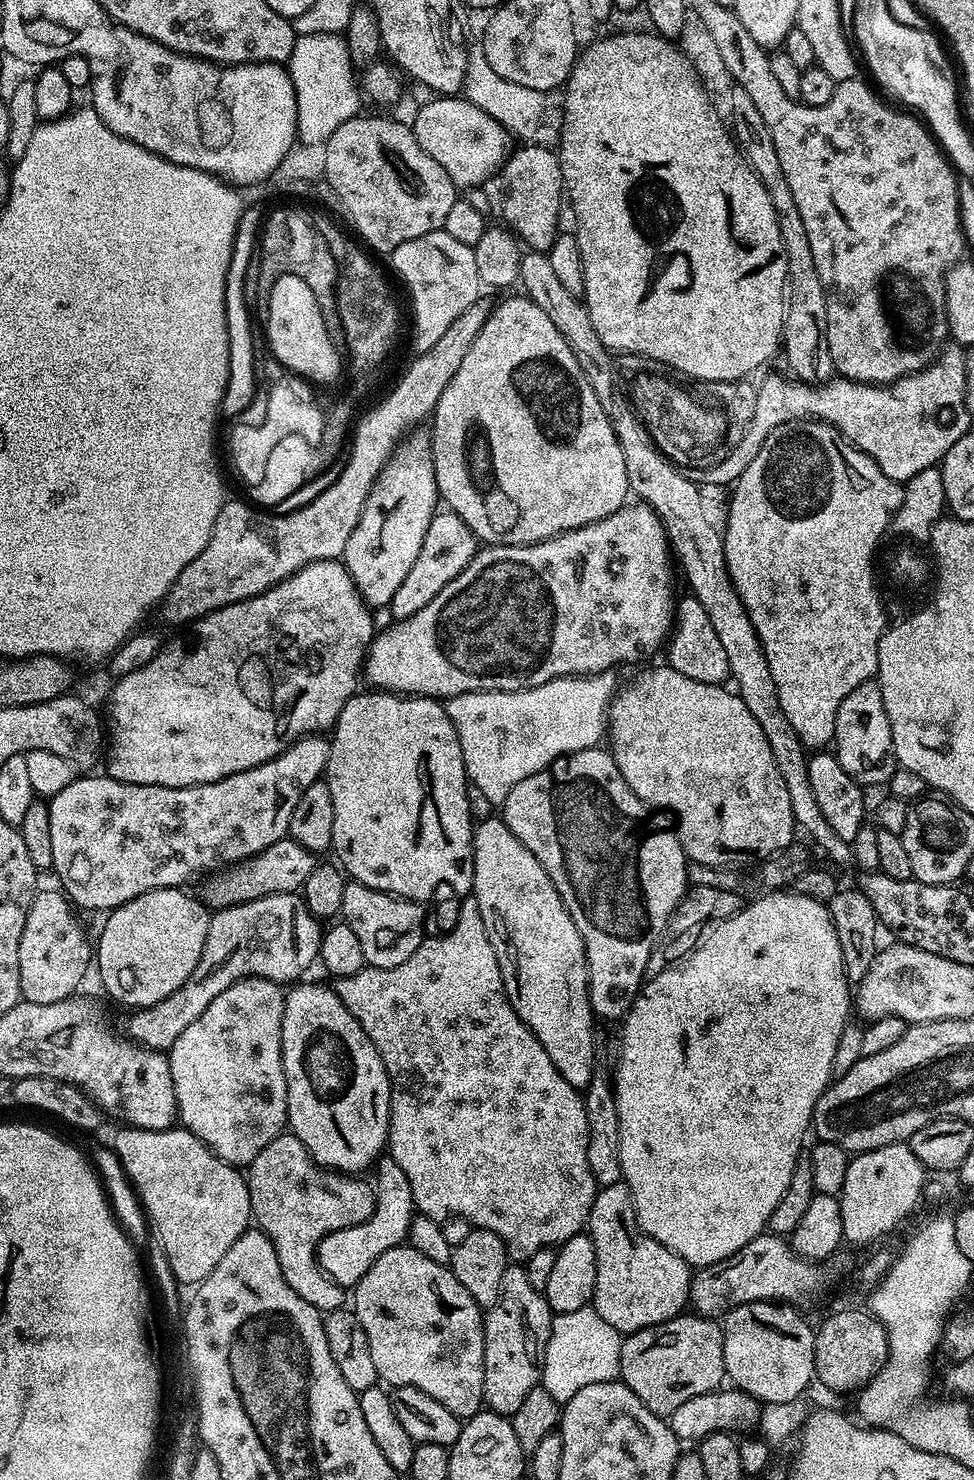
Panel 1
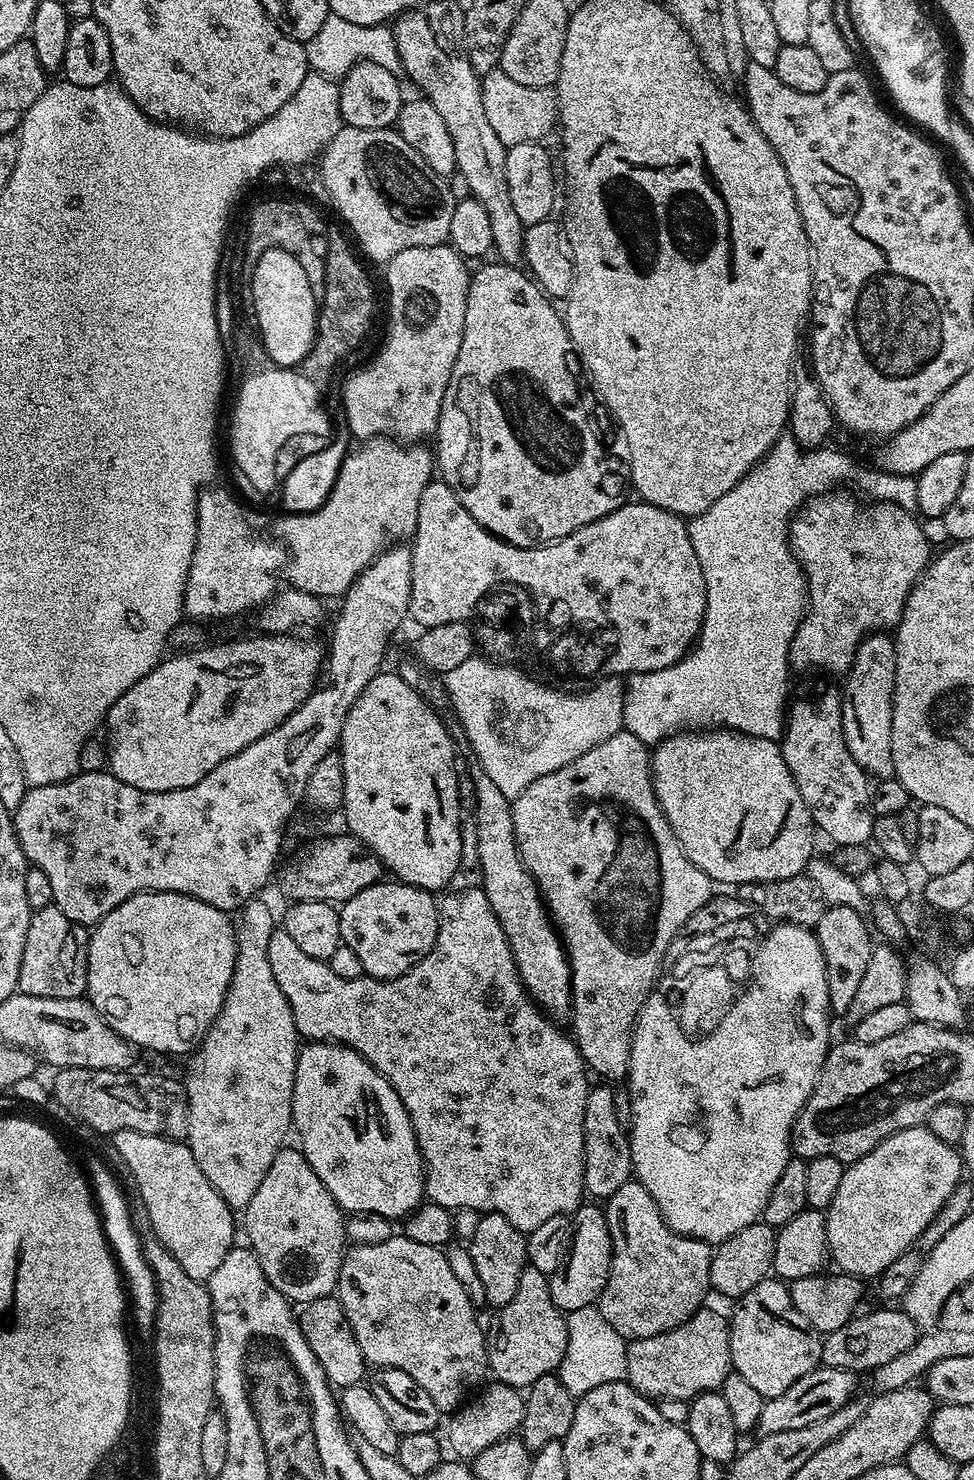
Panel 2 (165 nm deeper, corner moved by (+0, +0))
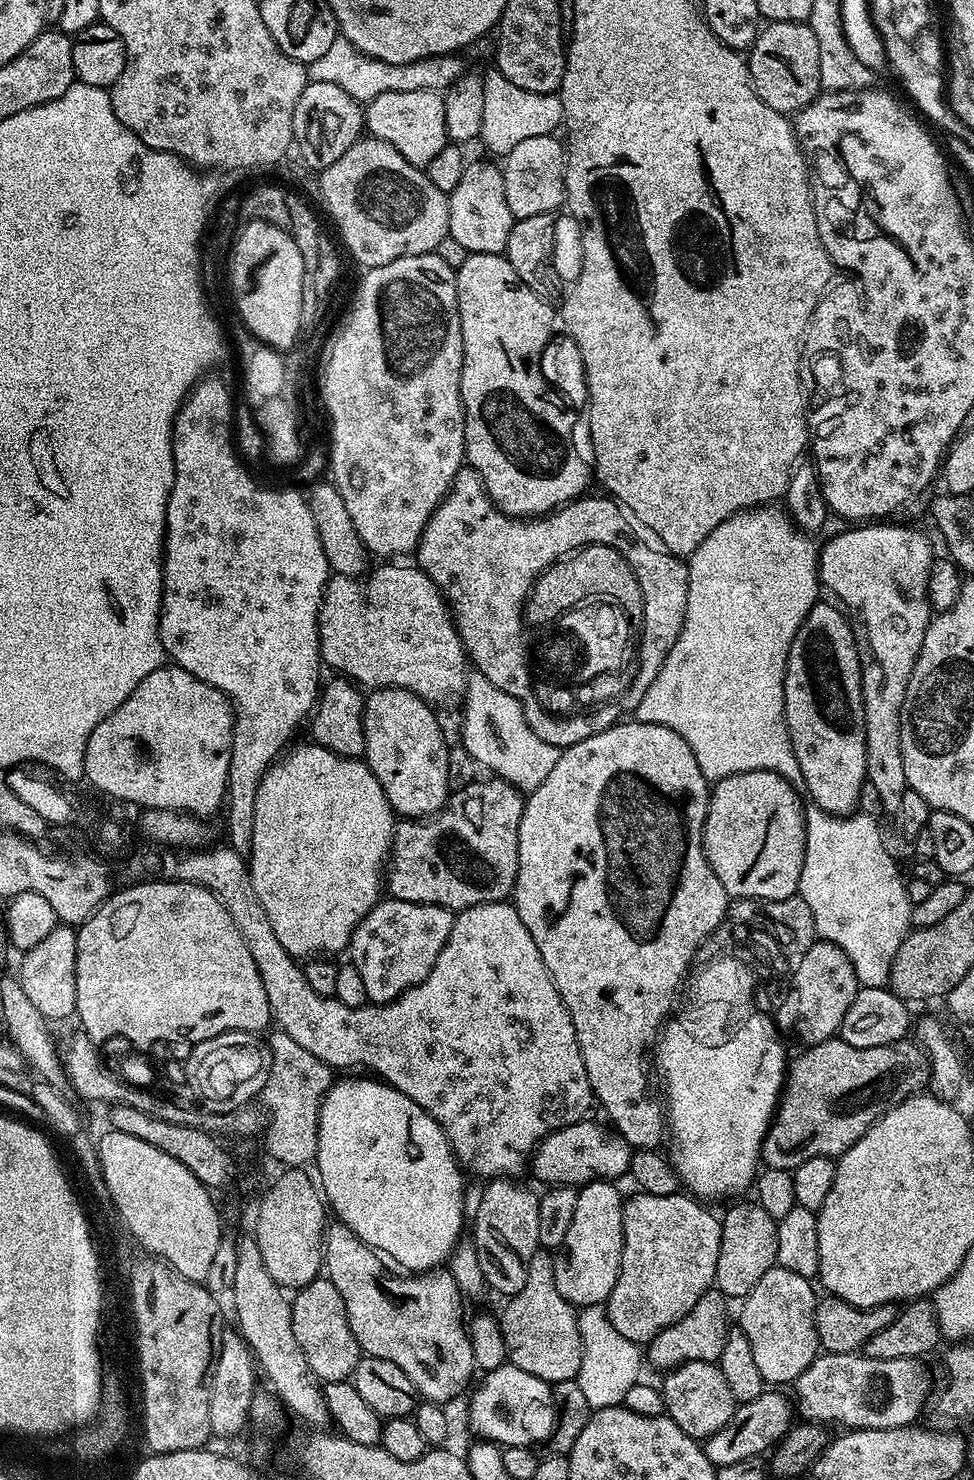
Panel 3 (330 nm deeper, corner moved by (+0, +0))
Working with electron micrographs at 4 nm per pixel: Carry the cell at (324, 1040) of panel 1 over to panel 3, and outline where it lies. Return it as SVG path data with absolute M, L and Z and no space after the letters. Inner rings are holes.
M379 1078L368 1079L372 1080L337 1079L324 1093L318 1122L315 1175L331 1215L333 1212L339 1223L350 1226L362 1242L375 1248L393 1265L401 1264L404 1267L401 1269L412 1274L431 1272L447 1261L462 1238L460 1231L466 1223L466 1172L456 1161L442 1126L438 1126L418 1102L406 1098L406 1094Z

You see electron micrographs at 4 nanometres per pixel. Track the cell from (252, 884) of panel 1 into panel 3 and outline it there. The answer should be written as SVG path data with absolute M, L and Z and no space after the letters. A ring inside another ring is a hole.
M477 778L472 784L466 785L464 789L453 791L449 795L448 801L430 816L423 818L404 818L397 823L396 830L392 833L390 859L386 864L386 892L391 899L442 906L443 908L447 908L449 912L455 914L470 906L489 904L490 902L498 902L499 900L507 901L513 895L516 887L516 879L518 878L518 822L522 822L525 797L519 788L515 788L513 784L508 784L505 780L499 778L487 779Z

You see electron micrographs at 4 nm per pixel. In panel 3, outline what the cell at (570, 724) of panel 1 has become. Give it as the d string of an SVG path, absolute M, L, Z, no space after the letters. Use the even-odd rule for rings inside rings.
M472 674L468 677L468 689L464 692L464 739L462 745L481 769L489 768L493 777L505 780L519 788L521 793L533 792L542 786L546 774L554 770L561 749L550 746L530 730L522 706L510 694L498 690L494 682L485 676Z

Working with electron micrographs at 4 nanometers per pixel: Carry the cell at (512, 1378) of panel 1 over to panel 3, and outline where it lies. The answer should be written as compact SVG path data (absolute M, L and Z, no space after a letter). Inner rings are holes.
M537 1250L534 1258L530 1258L526 1270L526 1286L518 1290L507 1301L504 1313L499 1313L499 1326L502 1338L505 1339L507 1363L513 1364L535 1378L544 1379L548 1384L575 1380L582 1366L582 1338L576 1321L577 1309L562 1294L558 1294L558 1286L554 1286L554 1266L556 1261L553 1253L548 1250Z

